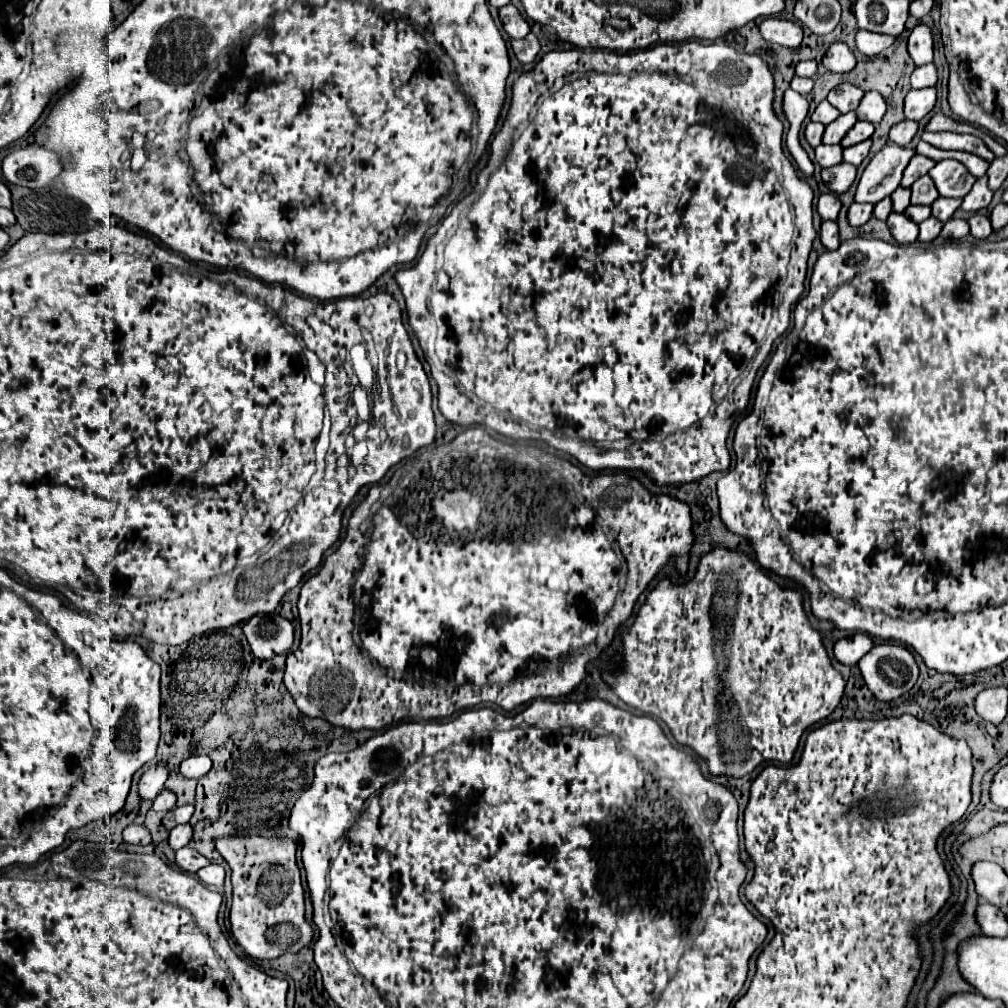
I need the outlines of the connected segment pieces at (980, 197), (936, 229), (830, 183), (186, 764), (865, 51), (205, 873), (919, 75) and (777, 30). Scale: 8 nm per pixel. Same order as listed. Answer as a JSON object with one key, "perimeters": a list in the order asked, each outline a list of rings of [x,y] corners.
{"perimeters":[[[[981,176],[981,178],[977,178],[977,182],[973,184],[971,192],[963,198],[961,208],[963,208],[965,212],[977,212],[977,210],[981,210],[981,208],[987,208],[987,206],[991,204],[991,196],[993,196],[993,192],[987,188],[987,176]]],[[[927,218],[925,222],[919,224],[919,238],[917,240],[919,242],[931,242],[933,238],[939,236],[941,228],[943,228],[943,222],[939,222],[937,218]]],[[[847,162],[821,170],[821,178],[823,178],[825,186],[835,194],[843,194],[853,184],[855,176],[857,176],[857,168]]],[[[191,756],[181,762],[181,774],[185,778],[201,778],[211,770],[209,756]]],[[[859,30],[855,36],[855,46],[863,56],[873,56],[873,54],[881,54],[883,50],[887,50],[895,40],[891,36],[877,36],[873,32],[865,32]]],[[[209,864],[209,866],[201,868],[201,870],[197,872],[197,876],[199,876],[199,880],[201,880],[203,884],[207,884],[207,886],[213,886],[213,888],[223,888],[225,870],[223,870],[221,866],[217,866],[217,864]]],[[[925,64],[925,66],[917,66],[911,74],[911,86],[913,88],[927,88],[927,86],[935,86],[937,82],[937,70],[935,64]]],[[[765,18],[759,30],[767,42],[787,46],[787,48],[797,48],[803,38],[803,30],[797,22],[781,20],[781,18]]]]}

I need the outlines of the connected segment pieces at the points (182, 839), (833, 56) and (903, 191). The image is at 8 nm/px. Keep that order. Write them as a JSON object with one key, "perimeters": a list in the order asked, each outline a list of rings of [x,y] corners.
{"perimeters":[[[[181,824],[181,826],[177,826],[177,828],[173,828],[173,830],[169,832],[169,846],[171,846],[173,850],[179,850],[179,848],[187,846],[187,844],[191,842],[191,838],[193,838],[193,828],[191,828],[191,824]]],[[[835,42],[823,56],[823,66],[829,72],[849,72],[855,66],[855,56],[843,42]]],[[[897,188],[893,194],[891,194],[891,202],[893,202],[893,212],[903,212],[907,206],[909,206],[909,196],[911,196],[911,190],[909,188]]]]}

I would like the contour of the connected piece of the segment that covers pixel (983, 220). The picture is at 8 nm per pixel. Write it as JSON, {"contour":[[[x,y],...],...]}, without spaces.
{"contour":[[[973,214],[973,216],[969,218],[969,228],[971,228],[971,236],[977,238],[977,240],[987,238],[987,236],[993,232],[989,218],[983,216],[983,214]]]}

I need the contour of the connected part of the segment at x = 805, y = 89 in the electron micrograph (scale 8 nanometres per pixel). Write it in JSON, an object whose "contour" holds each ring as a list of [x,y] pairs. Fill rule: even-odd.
{"contour":[[[795,76],[795,78],[791,80],[791,88],[793,88],[795,92],[807,96],[807,94],[811,92],[811,88],[813,88],[813,78],[797,78],[797,76]]]}

